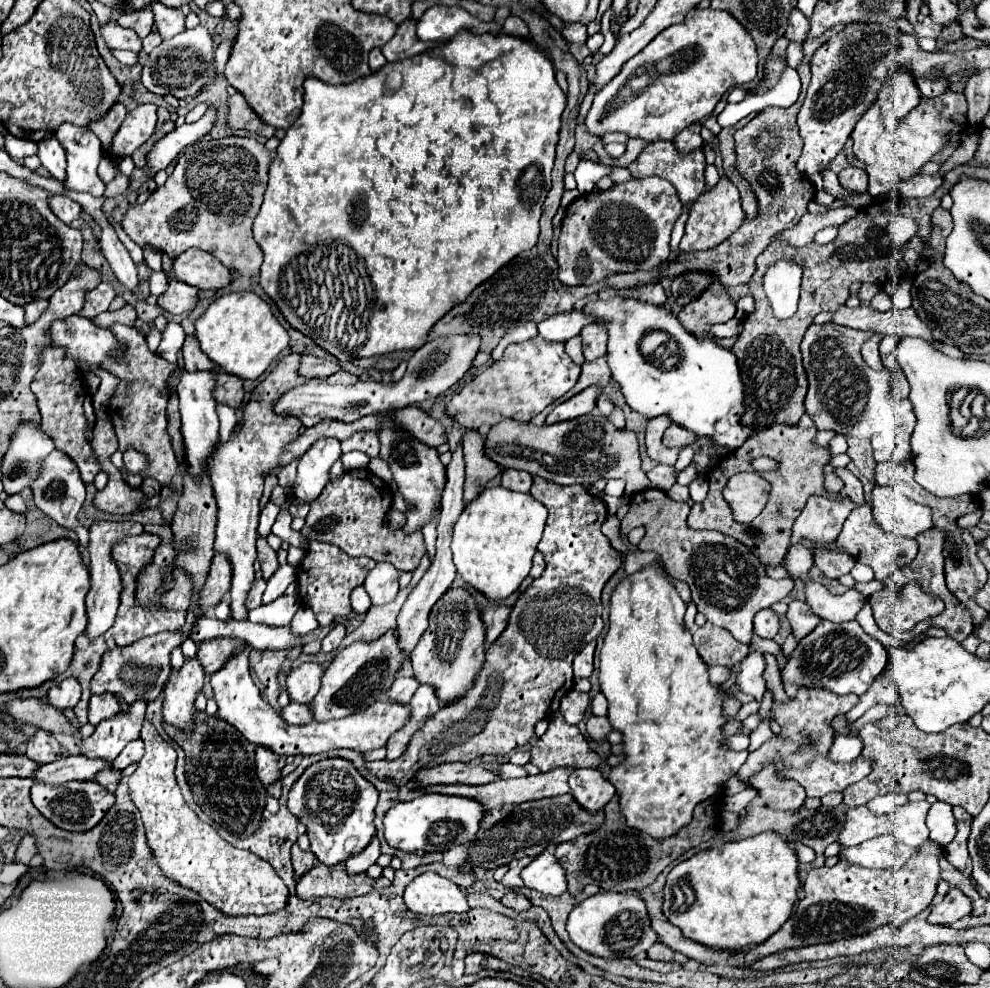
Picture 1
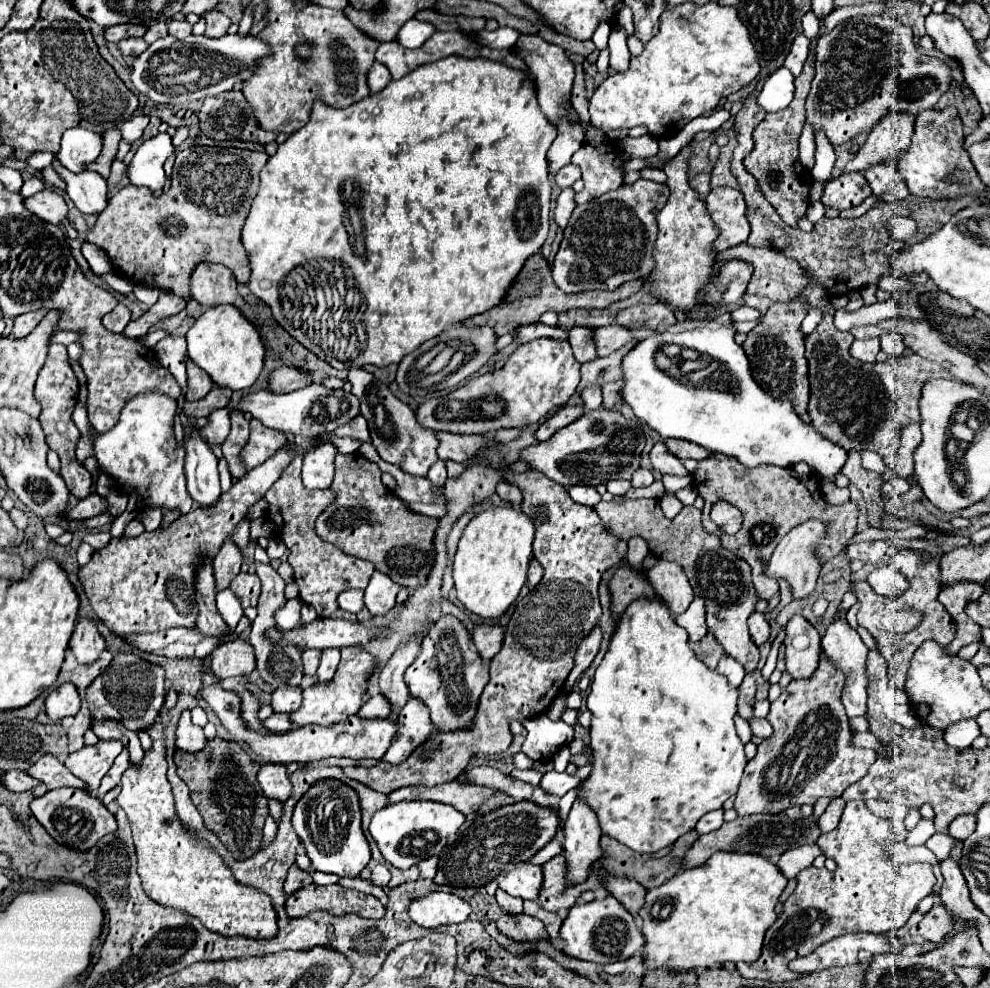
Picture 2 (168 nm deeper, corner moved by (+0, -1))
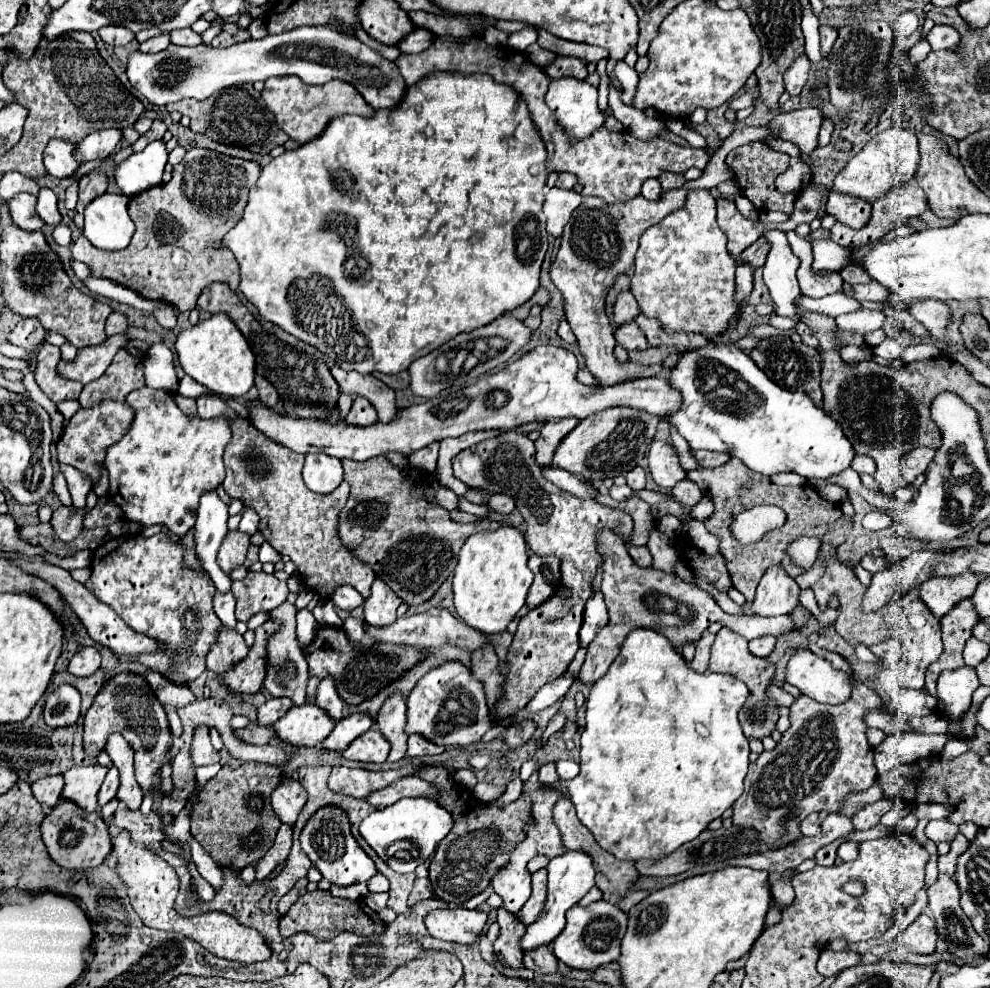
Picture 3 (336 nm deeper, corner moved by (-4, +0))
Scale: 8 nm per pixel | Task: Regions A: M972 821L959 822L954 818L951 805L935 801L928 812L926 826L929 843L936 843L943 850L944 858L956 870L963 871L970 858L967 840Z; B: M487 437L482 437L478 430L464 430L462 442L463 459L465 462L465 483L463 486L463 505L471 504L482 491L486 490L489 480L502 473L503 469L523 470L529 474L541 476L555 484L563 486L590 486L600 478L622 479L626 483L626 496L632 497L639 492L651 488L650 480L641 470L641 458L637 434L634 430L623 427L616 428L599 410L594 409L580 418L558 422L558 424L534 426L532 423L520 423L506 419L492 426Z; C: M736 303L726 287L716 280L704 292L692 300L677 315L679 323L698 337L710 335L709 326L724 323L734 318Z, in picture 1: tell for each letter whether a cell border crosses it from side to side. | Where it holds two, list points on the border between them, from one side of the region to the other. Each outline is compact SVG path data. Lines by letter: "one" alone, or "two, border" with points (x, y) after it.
A: two, border (958, 821), (955, 824), (956, 833), (952, 840), (942, 849)
B: two, border (485, 438), (483, 440), (484, 453), (503, 468)
C: one

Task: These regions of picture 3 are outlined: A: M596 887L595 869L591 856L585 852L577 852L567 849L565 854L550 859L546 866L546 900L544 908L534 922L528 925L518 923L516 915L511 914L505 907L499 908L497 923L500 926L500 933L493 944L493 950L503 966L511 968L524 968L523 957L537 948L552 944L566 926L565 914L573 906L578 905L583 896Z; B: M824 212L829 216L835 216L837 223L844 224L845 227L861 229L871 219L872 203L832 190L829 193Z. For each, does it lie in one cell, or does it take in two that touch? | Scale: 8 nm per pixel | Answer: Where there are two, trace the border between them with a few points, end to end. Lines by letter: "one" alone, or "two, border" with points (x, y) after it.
A: two, border (526, 925), (518, 938), (518, 948), (525, 953)
B: one

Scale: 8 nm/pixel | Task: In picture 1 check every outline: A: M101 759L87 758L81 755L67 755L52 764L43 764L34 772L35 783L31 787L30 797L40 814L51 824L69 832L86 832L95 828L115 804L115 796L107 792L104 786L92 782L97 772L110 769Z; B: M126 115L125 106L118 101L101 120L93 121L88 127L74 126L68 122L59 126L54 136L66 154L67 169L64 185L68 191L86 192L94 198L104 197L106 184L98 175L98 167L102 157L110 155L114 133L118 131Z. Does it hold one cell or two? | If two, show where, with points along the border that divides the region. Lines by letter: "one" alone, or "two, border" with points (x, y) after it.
A: two, border (36, 781), (48, 784), (63, 784), (66, 781), (75, 779), (91, 781)
B: two, border (87, 127), (100, 142), (101, 152), (104, 155)

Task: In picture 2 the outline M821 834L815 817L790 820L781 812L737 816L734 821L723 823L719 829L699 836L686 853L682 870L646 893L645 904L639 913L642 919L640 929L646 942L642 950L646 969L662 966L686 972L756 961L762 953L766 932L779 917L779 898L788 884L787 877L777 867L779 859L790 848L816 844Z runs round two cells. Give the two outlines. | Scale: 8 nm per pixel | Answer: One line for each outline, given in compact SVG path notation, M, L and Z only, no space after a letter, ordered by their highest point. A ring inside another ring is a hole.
M783 812L737 816L734 821L723 823L719 829L699 836L698 841L692 845L692 849L689 849L689 852L686 853L682 870L706 863L716 851L722 850L757 853L768 857L772 863L777 864L790 848L814 845L821 834L818 820L813 816L796 820L790 820Z
M736 850L716 851L706 863L680 870L660 887L648 890L639 913L642 919L640 929L646 942L642 950L646 969L662 966L676 972L686 972L756 961L762 953L766 932L779 917L779 898L787 882L781 869L768 857Z

